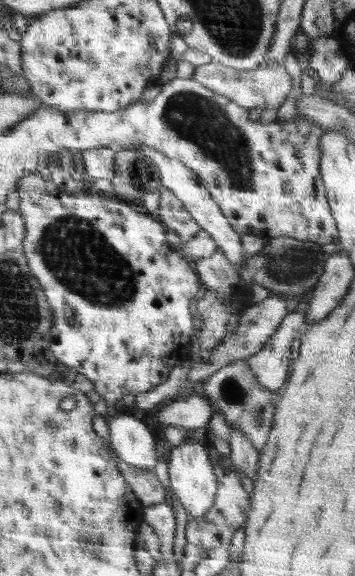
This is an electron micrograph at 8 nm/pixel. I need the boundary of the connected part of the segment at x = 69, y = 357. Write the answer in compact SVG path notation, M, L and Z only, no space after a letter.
M30 171L28 175L24 175L24 179L20 179L18 183L18 197L20 197L20 207L18 213L24 215L26 221L26 239L22 245L22 251L28 255L30 259L30 267L36 273L36 277L40 279L40 285L44 287L44 293L48 295L48 301L52 303L52 309L56 311L56 325L52 327L52 355L56 355L64 365L84 373L88 379L92 379L96 383L96 391L104 397L104 401L112 401L116 403L118 399L122 399L124 395L138 395L144 391L154 389L156 385L164 383L170 377L170 371L176 365L182 365L184 361L188 361L190 351L194 341L192 341L192 333L194 329L194 309L196 303L194 299L200 293L200 273L198 267L192 269L190 267L190 257L184 257L182 253L176 253L172 249L172 245L168 243L168 227L164 223L154 221L150 215L138 213L134 209L134 205L130 205L128 201L114 201L114 199L106 199L102 197L102 193L88 193L78 189L76 193L68 193L62 191L60 187L56 187L48 177L42 179L38 173Z

